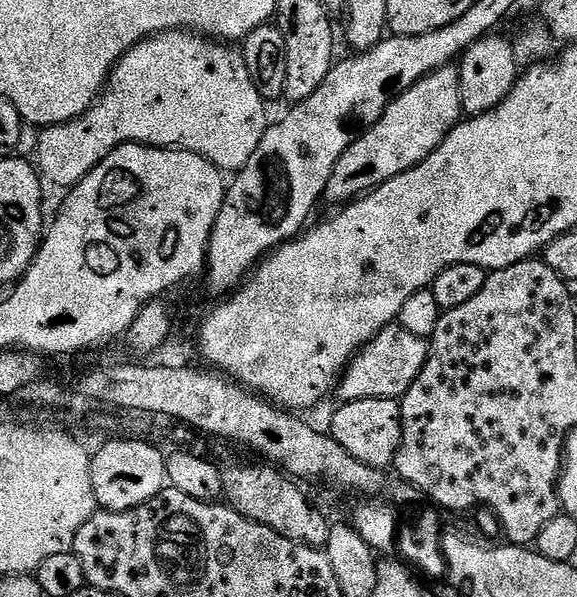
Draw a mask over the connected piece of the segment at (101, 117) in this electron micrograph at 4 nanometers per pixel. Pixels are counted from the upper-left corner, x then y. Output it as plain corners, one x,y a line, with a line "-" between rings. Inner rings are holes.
179,30
177,32
160,32
157,36
150,36
147,40
141,40
132,50
128,51
118,60
118,64
110,71
110,79
107,80
105,89
98,97
98,103
92,105
83,116
70,120
66,124
57,124
51,128
43,128
38,135
38,160
36,167
47,185
55,184
61,190
69,190
77,186
112,150
116,150
121,144
147,144
149,148
183,148
186,152
200,154
208,158
215,166
222,169
226,174
237,174
256,154
256,146
260,146
260,138
264,138
268,127
266,120
267,101
263,100
260,90
252,82
252,74
248,74
248,66
244,62
241,51
237,47
227,46
222,42
215,42
201,34
195,34
190,30

